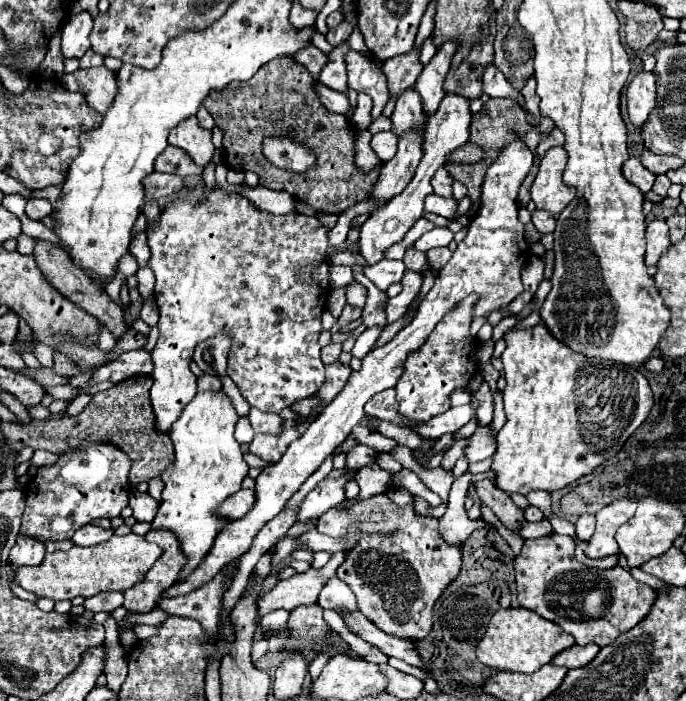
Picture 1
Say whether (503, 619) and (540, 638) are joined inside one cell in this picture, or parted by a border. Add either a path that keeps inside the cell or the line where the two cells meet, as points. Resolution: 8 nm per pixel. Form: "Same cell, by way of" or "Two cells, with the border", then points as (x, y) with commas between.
Same cell, by way of (514, 626), (522, 634)

